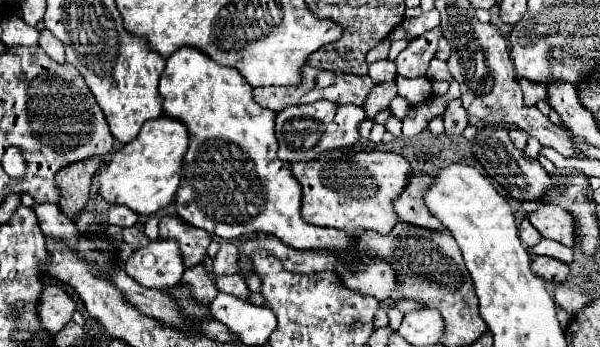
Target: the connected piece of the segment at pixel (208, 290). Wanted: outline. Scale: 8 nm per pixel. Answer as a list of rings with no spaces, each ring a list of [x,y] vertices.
[[[199,264],[199,266],[193,266],[191,270],[187,268],[187,272],[183,274],[183,284],[189,284],[191,290],[193,290],[193,296],[195,300],[203,302],[203,304],[209,304],[217,294],[217,286],[215,286],[215,280],[209,278],[209,272],[205,270],[205,264]]]

